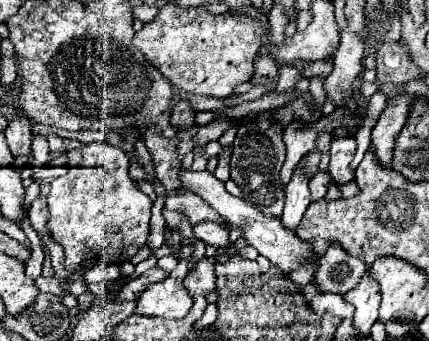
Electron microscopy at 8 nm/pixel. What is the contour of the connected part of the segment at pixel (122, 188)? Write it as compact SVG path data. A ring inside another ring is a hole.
M128 157L116 159L111 170L104 167L70 167L64 177L58 177L50 183L48 193L48 231L64 247L64 269L74 271L86 259L100 259L104 263L124 263L130 261L148 239L148 195L136 189L128 177L130 162Z

